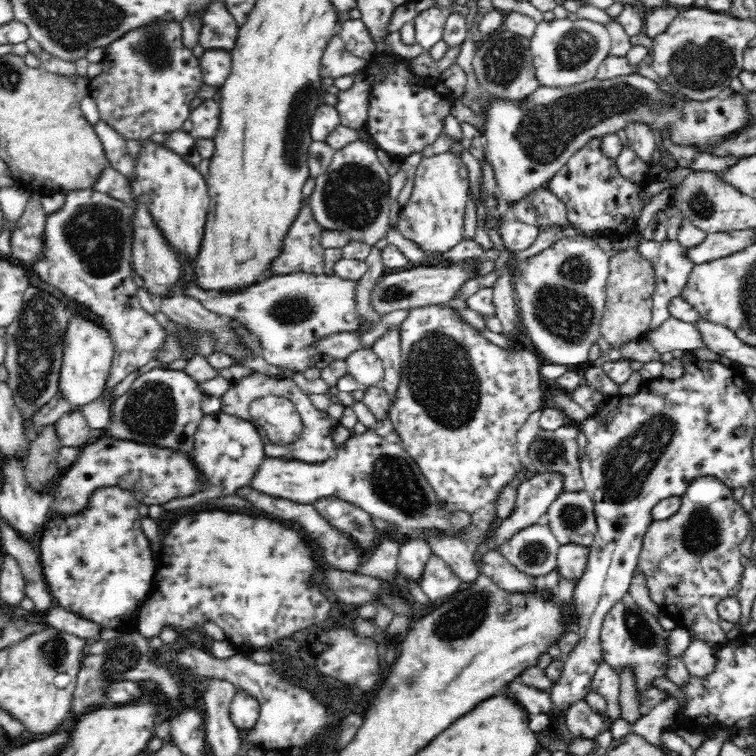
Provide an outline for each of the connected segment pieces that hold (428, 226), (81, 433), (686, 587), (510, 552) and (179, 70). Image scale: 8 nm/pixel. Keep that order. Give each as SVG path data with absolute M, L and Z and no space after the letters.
M442 152L423 158L414 176L414 190L408 203L401 207L397 227L404 238L427 253L444 253L464 240L464 210L469 200L469 174L463 160L454 153Z
M70 411L55 422L55 431L64 447L79 448L93 441L82 411Z
M698 477L688 485L686 492L681 496L681 505L679 511L675 515L664 520L653 520L651 522L651 526L647 529L646 535L644 536L641 552L638 556L635 574L642 574L645 577L650 599L661 608L663 613L670 616L677 625L688 626L687 630L692 630L700 640L707 642L709 645L713 645L716 649L717 647L724 646L728 643L725 632L718 624L721 619L717 612L718 606L724 598L736 597L738 592L740 592L740 581L742 580L742 574L745 569L745 567L742 566L741 558L743 555L740 547L747 536L749 536L751 528L752 524L749 513L743 509L738 503L738 500L734 499L732 490L728 489L728 487L716 477Z
M545 522L518 531L516 536L500 546L501 556L516 569L529 576L548 575L557 568L561 545Z
M177 20L170 22L148 22L144 26L136 26L110 42L105 48L102 60L102 74L89 80L89 94L96 100L100 119L123 134L127 140L137 141L150 138L155 132L172 133L182 128L189 120L194 108L197 94L204 86L204 73L200 62L192 49L184 46L181 23Z

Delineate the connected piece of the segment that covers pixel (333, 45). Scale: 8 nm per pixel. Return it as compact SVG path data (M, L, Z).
M338 33L328 38L326 44L320 66L319 76L322 80L349 76L366 68L367 62L346 50L344 41Z

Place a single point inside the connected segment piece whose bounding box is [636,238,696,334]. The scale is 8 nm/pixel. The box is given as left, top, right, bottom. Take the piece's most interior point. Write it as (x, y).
(672, 266)

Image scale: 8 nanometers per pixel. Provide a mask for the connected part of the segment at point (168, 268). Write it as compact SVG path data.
M140 202L134 204L134 207L133 268L138 276L142 276L142 280L144 280L143 286L148 288L148 292L162 300L170 295L174 284L180 280L182 262L178 260L178 250L175 250L171 243L168 242L160 227L156 226L152 215L147 211L146 207L142 206Z

